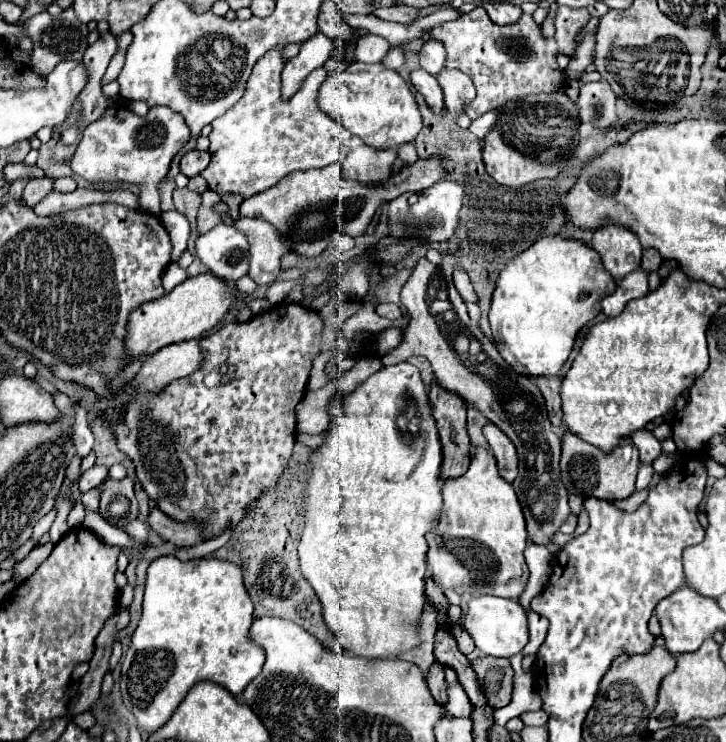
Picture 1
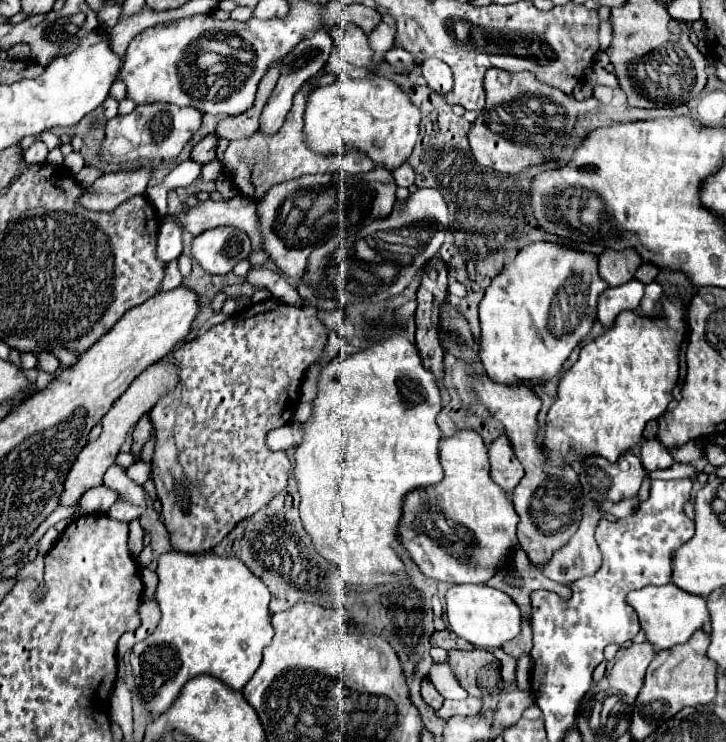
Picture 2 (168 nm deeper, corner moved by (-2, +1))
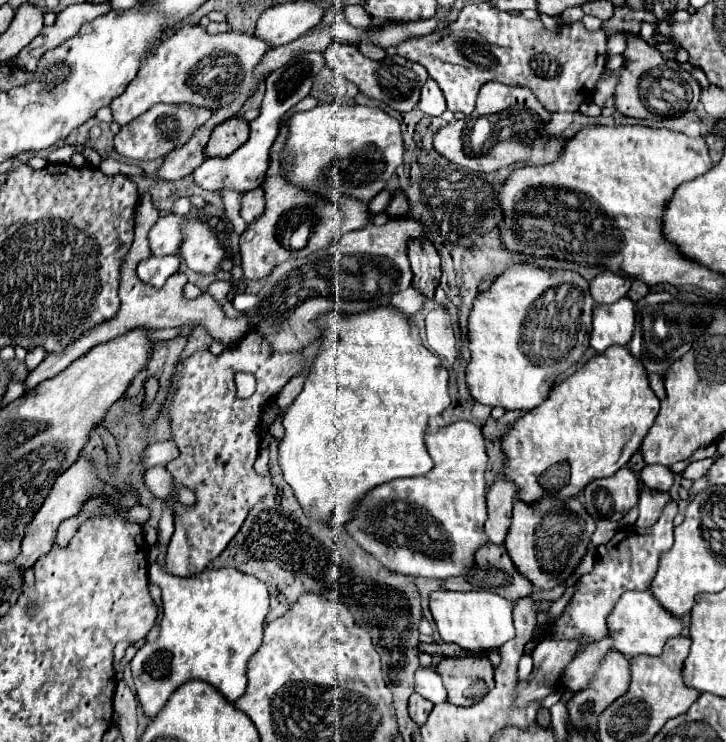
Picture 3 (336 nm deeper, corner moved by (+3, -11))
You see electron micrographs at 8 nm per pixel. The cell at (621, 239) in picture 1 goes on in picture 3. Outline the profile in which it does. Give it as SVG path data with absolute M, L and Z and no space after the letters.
M609 270L595 276L589 284L591 284L591 296L593 296L593 300L597 304L613 304L619 298L623 298L631 288L629 278L617 276L617 274L609 272Z

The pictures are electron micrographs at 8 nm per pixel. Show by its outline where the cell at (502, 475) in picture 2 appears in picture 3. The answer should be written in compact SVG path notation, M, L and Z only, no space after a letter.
M499 476L487 494L487 522L483 530L491 544L505 542L511 524L513 500L515 500L513 484L509 484L509 480Z

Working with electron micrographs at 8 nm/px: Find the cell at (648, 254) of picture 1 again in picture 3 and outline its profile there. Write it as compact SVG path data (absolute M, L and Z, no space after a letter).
M633 280L631 290L629 290L627 298L631 298L633 302L637 302L637 300L641 300L641 298L643 298L647 292L649 292L649 286L647 286L643 280Z

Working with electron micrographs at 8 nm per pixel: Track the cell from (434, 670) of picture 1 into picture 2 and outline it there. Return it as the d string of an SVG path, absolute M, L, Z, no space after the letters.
M426 676L424 682L422 682L422 698L424 698L434 710L440 710L440 708L442 708L444 698L442 698L440 692L434 688L434 684L428 680L428 676Z

